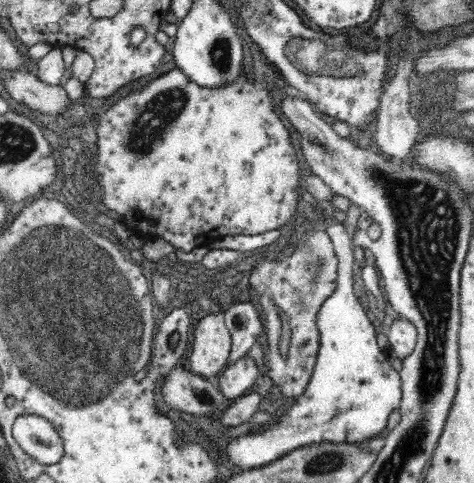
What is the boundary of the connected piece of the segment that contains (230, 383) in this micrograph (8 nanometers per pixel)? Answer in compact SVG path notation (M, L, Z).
M247 354L240 356L236 362L230 363L216 380L218 388L228 397L237 399L238 397L246 395L250 392L250 386L256 382L258 378L258 366L254 364L254 360Z

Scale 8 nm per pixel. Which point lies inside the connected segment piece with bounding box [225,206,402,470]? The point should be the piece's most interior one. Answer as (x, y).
(352, 391)

